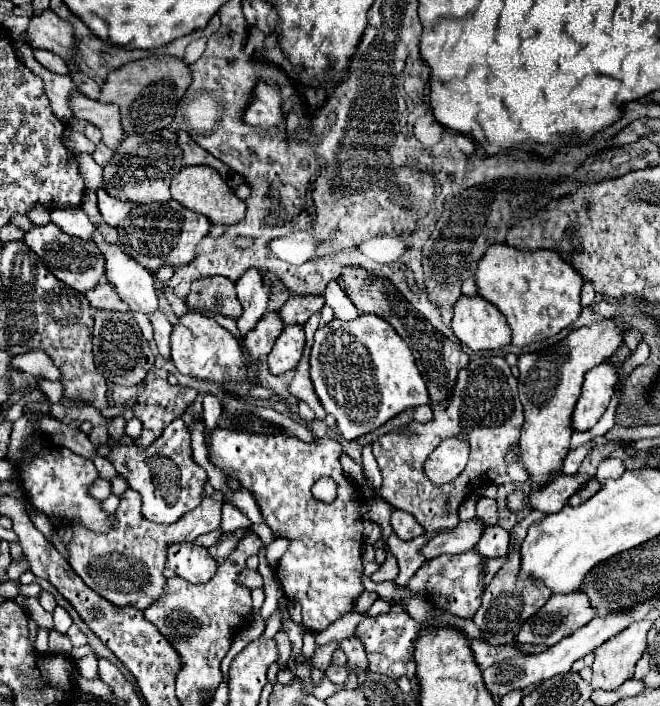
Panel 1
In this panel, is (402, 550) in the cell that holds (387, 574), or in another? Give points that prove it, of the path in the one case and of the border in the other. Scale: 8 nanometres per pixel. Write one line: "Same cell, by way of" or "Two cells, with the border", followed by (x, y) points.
Two cells, with the border (390, 551), (392, 552), (392, 555), (396, 557), (396, 561), (398, 561), (398, 565), (400, 568), (398, 577), (396, 577), (394, 581)

